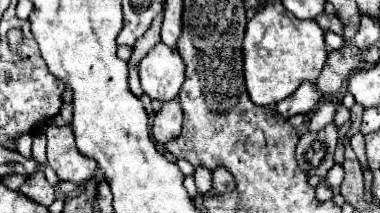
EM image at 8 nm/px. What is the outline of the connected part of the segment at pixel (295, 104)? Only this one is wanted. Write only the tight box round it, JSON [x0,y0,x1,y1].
[276,82,324,118]

